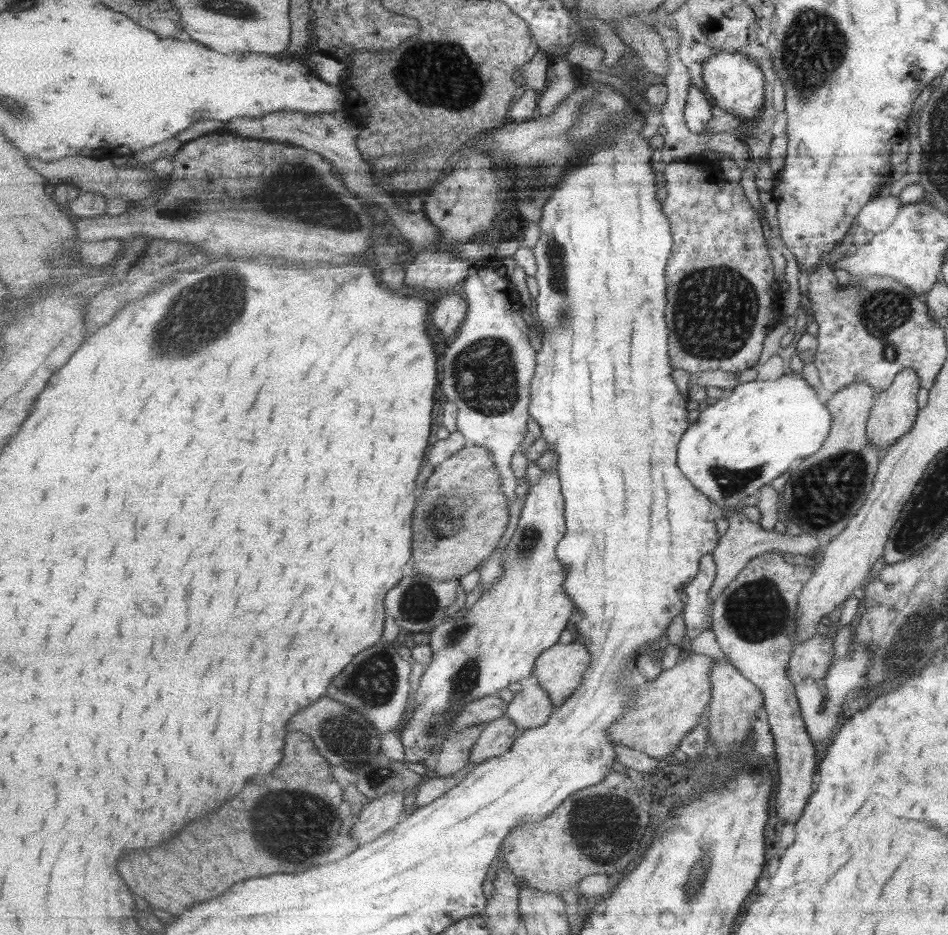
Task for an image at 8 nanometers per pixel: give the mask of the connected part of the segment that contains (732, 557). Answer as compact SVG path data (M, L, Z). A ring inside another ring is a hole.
M735 513L728 520L729 527L727 532L721 537L717 548L713 550L712 556L715 557L715 583L709 589L710 606L716 601L716 598L721 596L731 582L735 582L739 574L749 566L749 562L753 558L759 558L763 554L779 551L777 554L792 554L792 555L813 555L817 552L819 543L817 543L816 535L807 534L805 532L799 535L791 536L787 532L778 533L775 531L765 530L758 522L749 520L745 513Z

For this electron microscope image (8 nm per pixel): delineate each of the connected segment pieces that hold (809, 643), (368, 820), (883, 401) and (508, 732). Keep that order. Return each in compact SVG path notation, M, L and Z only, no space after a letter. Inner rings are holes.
M816 633L812 638L793 646L789 664L786 666L787 678L793 685L804 678L817 680L825 674L833 654L832 642L829 635L822 637L821 633Z
M394 788L389 794L384 794L369 802L359 813L359 817L353 821L354 827L350 829L351 839L356 839L359 844L369 844L381 837L381 833L395 828L403 820L406 791L404 788Z
M904 368L893 377L891 384L885 390L876 394L865 425L865 436L871 446L878 448L879 454L892 446L914 423L918 409L916 394L919 387L915 371L912 368Z
M506 714L487 723L472 748L471 765L476 766L509 752L523 732L522 728L519 728Z

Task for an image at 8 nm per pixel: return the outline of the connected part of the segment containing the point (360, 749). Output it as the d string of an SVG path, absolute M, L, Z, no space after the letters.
M329 696L322 697L317 703L295 714L295 718L291 718L291 730L301 730L315 738L315 744L319 746L318 751L331 765L343 766L349 771L357 770L382 754L380 730L374 722L366 719L363 713L358 713L345 703L337 702Z

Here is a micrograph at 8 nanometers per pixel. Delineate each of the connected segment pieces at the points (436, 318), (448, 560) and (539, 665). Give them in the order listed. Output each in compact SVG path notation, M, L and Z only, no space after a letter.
M447 292L439 298L431 318L447 343L458 334L466 320L468 308L468 302L459 294Z
M468 444L452 454L434 471L425 483L425 492L416 506L414 520L414 540L412 562L417 576L427 576L439 582L461 578L475 570L481 562L491 557L491 553L509 526L509 503L502 491L502 478L496 465L494 454L487 447Z
M585 643L556 644L539 655L534 668L535 681L549 693L553 704L560 707L581 688L591 661L592 654Z

